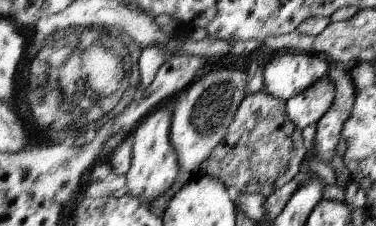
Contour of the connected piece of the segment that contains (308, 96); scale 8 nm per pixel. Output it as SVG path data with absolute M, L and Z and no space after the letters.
M328 74L324 75L324 78L308 87L308 90L286 102L288 119L300 129L318 123L332 106L334 97L334 83L330 81Z

